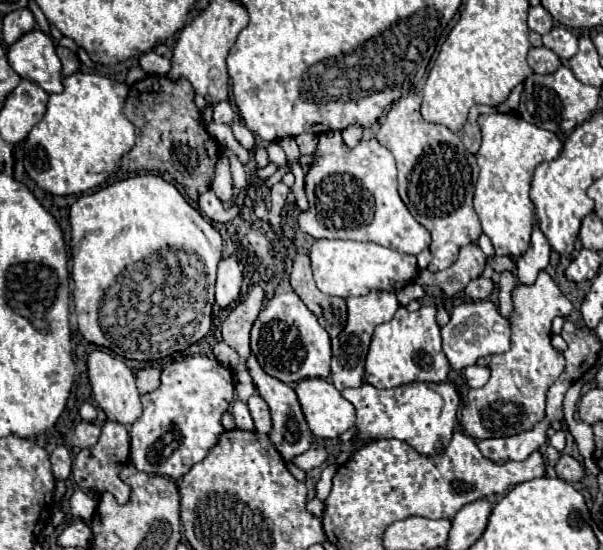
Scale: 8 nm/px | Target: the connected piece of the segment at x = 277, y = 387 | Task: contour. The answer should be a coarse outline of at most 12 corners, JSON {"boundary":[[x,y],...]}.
{"boundary":[[253,352],[245,362],[257,394],[271,410],[269,438],[291,462],[309,450],[297,394],[265,374]]}

